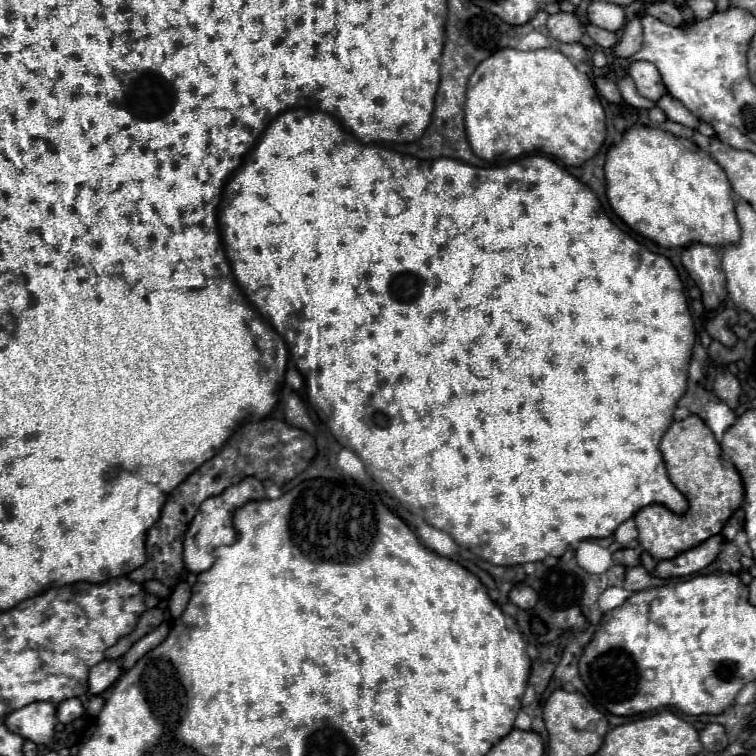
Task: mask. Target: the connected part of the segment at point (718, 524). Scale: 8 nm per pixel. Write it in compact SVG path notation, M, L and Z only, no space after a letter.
M690 415L684 421L674 421L662 437L660 451L670 481L678 487L678 491L684 497L688 497L690 509L684 515L676 515L670 513L670 509L663 505L651 504L634 515L640 533L638 541L656 561L674 559L682 551L688 551L706 541L708 537L718 535L724 523L730 519L730 515L740 507L744 499L742 477L738 475L736 467L722 457L714 433L698 415Z

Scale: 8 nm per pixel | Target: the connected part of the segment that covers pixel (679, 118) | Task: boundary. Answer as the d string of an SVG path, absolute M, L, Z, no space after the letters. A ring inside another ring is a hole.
M664 95L660 101L658 101L658 107L666 111L668 119L670 121L676 121L676 123L684 123L684 125L690 125L692 121L688 121L688 109L674 97L670 95Z

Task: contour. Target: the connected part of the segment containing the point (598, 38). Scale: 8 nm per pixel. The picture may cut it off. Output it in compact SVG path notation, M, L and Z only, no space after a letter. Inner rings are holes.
M586 23L584 27L586 27L586 33L588 33L600 47L614 47L614 45L616 45L616 35L614 35L612 31L594 27L592 23Z

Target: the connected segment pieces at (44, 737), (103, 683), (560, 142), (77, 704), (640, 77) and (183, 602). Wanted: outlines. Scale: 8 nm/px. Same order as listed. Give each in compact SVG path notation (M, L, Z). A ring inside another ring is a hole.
M48 701L30 703L6 717L6 727L36 745L54 747L56 729L56 705Z
M104 659L102 663L98 663L90 669L90 679L88 679L90 693L94 693L94 695L104 693L106 689L110 689L116 683L116 679L120 675L122 675L120 663L114 659Z
M500 49L484 59L468 81L466 137L472 151L490 163L538 153L550 155L564 166L580 167L604 143L604 119L604 107L590 79L554 49Z
M66 699L58 705L58 721L62 725L68 725L82 715L84 715L84 707L82 707L80 699Z
M634 61L628 67L628 73L634 79L634 83L638 87L638 93L642 97L658 101L666 93L666 87L664 87L664 83L660 79L660 73L650 61Z
M182 581L182 583L178 583L178 585L174 587L174 591L172 591L170 599L168 599L168 605L170 605L170 613L174 619L178 619L178 617L182 615L182 611L186 609L190 595L191 586L188 585L186 581Z

